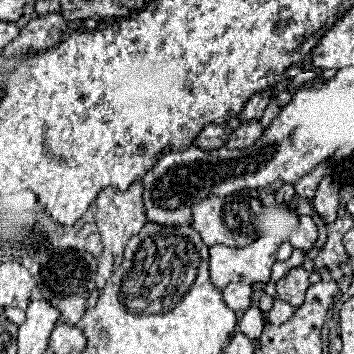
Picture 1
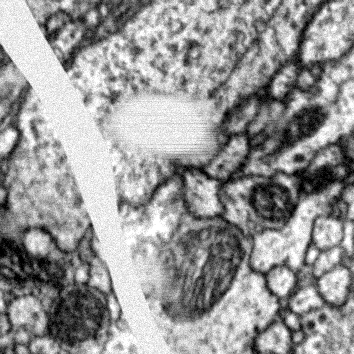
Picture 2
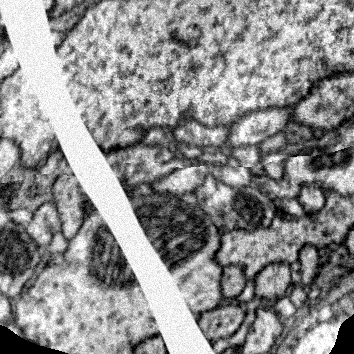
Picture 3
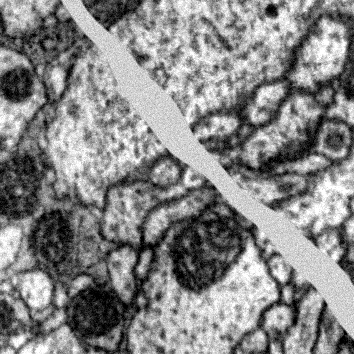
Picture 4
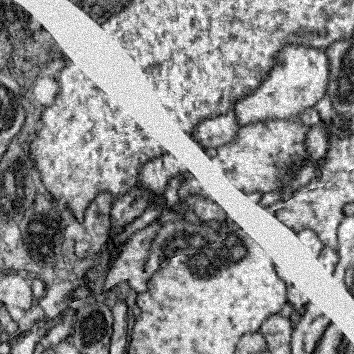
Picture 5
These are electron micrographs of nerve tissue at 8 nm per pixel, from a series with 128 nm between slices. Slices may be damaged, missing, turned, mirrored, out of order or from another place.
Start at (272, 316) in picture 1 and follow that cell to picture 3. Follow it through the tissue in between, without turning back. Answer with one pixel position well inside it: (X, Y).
(224, 322)

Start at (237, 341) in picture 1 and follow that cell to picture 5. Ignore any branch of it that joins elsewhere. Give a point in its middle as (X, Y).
(255, 343)

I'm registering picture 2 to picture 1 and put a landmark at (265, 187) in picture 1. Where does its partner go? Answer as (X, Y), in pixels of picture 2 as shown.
(286, 176)

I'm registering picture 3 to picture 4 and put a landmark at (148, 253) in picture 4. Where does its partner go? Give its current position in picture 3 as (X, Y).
(77, 220)

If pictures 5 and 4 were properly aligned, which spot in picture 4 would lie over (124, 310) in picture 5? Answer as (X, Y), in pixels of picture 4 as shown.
(126, 300)

